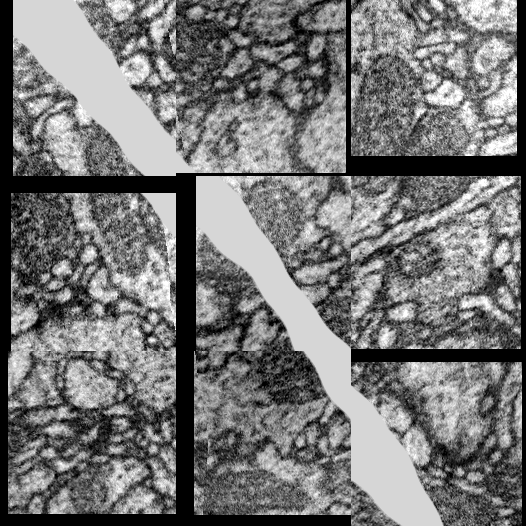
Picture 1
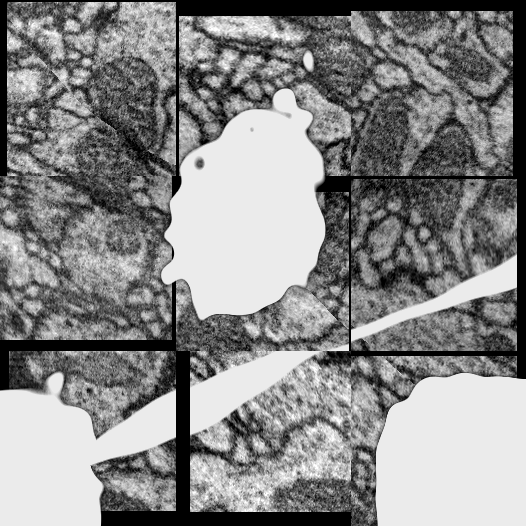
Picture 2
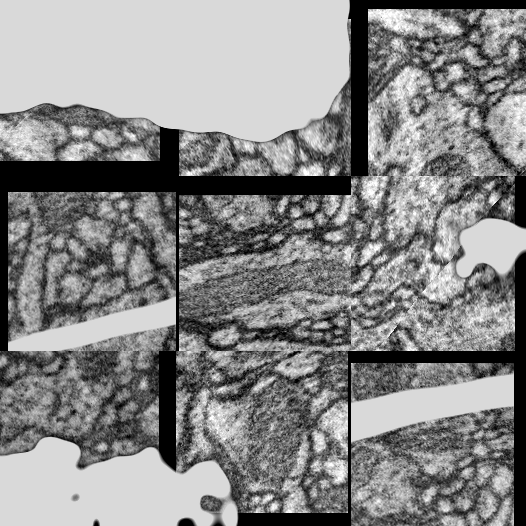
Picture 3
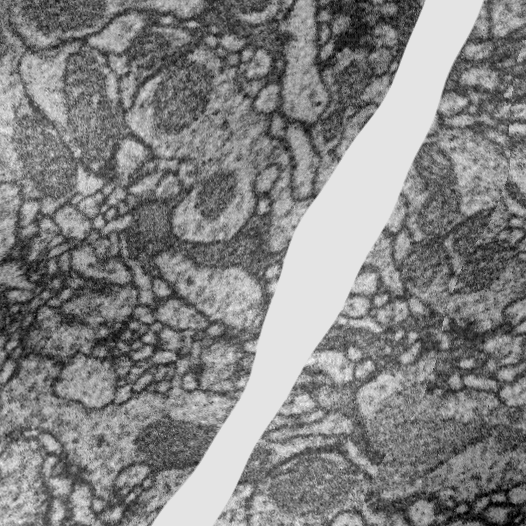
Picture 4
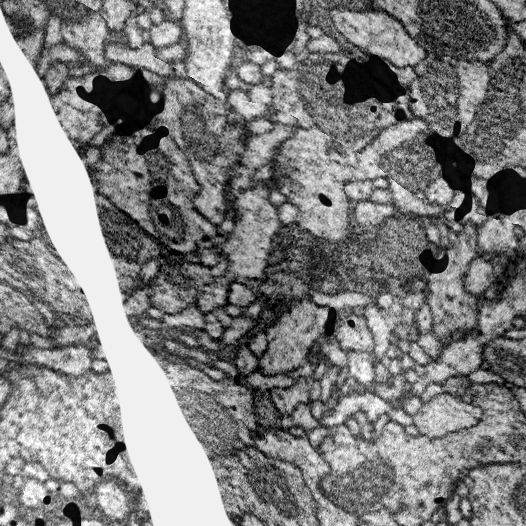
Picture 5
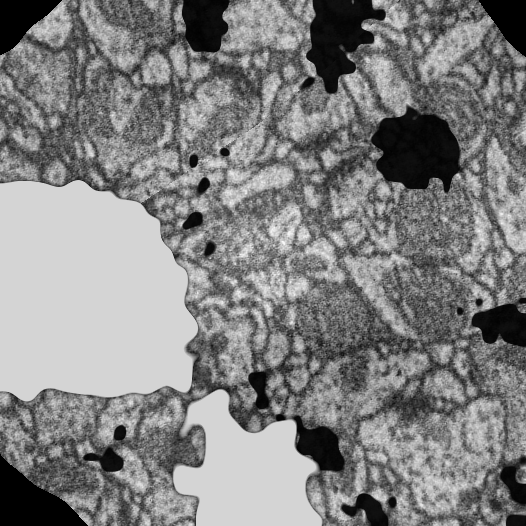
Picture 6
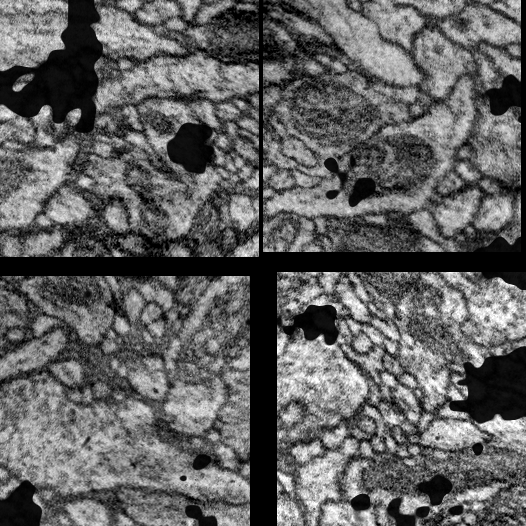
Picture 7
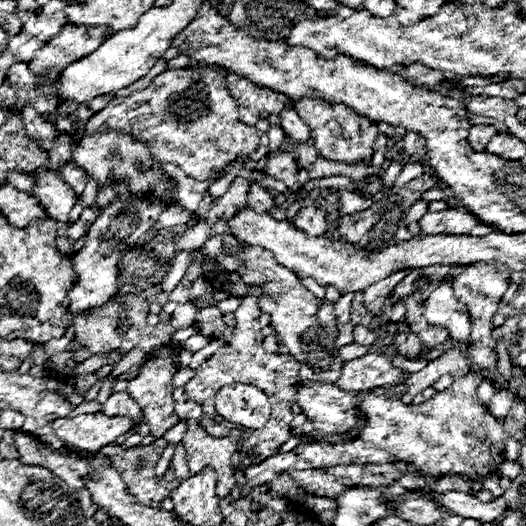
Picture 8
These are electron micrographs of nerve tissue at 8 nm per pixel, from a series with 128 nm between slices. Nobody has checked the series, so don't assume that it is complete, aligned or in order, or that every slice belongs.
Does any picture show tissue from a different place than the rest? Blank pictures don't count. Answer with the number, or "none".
none

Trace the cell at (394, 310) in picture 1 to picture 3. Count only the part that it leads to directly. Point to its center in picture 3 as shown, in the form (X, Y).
(200, 227)

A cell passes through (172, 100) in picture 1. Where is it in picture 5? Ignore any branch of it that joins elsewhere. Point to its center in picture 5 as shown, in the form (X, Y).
(367, 215)

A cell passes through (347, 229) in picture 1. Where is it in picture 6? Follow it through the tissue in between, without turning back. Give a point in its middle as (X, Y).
(453, 45)

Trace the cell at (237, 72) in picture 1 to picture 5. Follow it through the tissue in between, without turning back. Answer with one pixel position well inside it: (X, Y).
(250, 73)

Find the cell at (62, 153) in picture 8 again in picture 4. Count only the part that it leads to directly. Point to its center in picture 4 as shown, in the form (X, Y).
(27, 211)

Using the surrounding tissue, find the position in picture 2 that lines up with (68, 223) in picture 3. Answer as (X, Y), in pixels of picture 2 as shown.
(428, 209)

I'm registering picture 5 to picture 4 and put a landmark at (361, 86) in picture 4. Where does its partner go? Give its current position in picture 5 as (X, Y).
(174, 111)

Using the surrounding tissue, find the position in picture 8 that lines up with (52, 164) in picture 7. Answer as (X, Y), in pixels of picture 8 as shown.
(473, 177)

